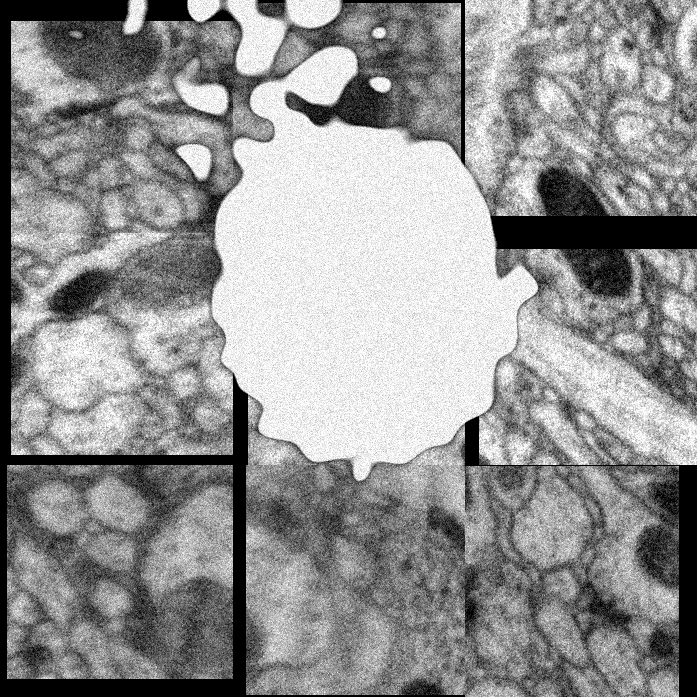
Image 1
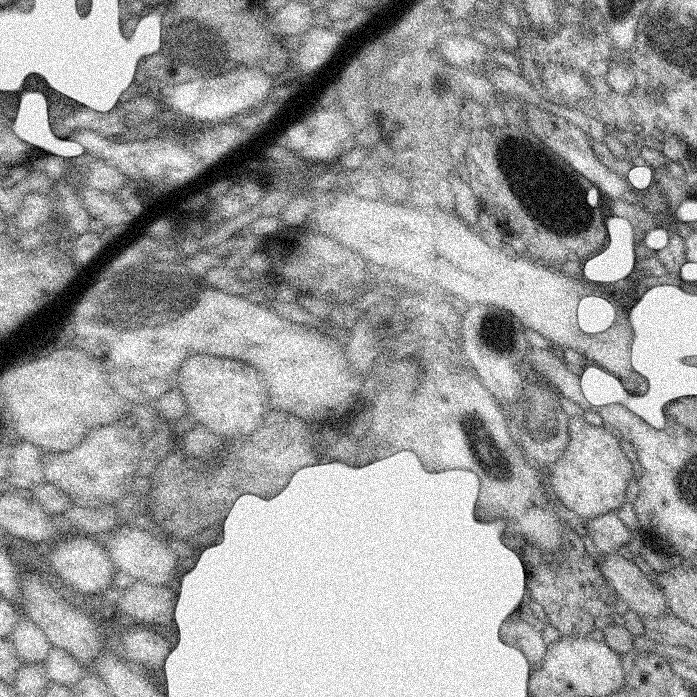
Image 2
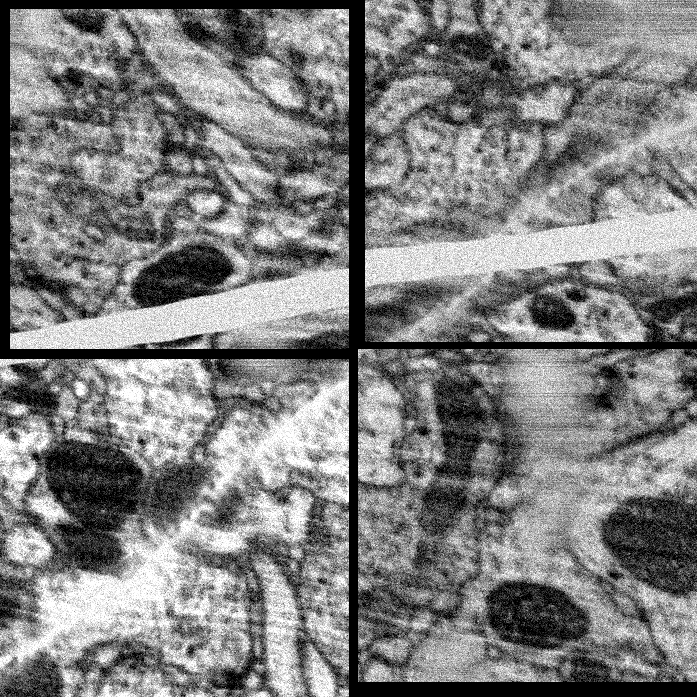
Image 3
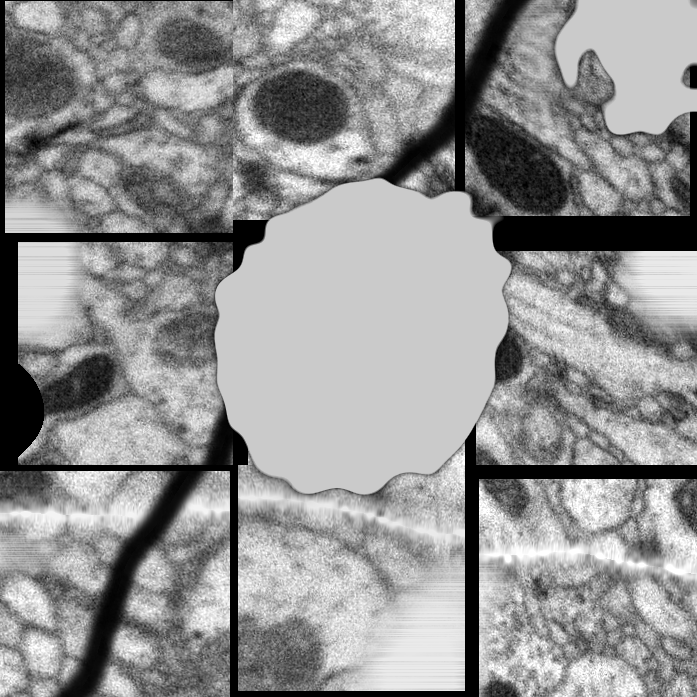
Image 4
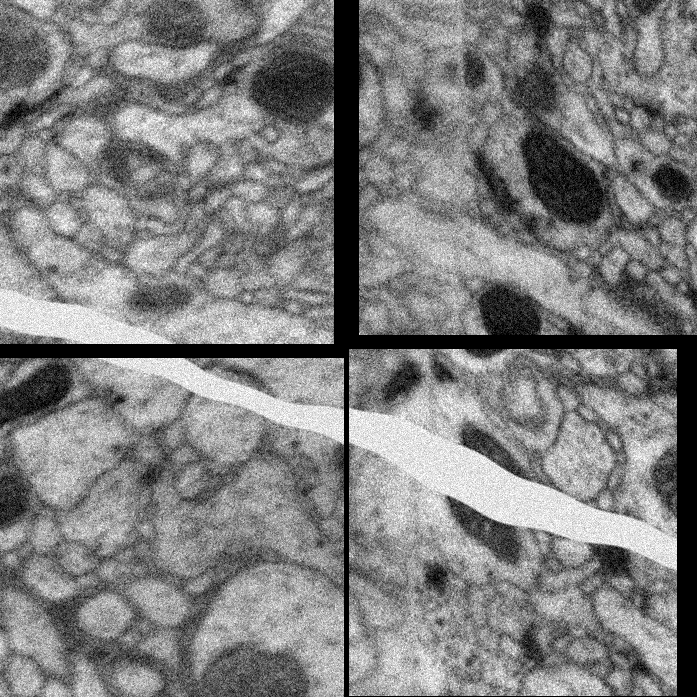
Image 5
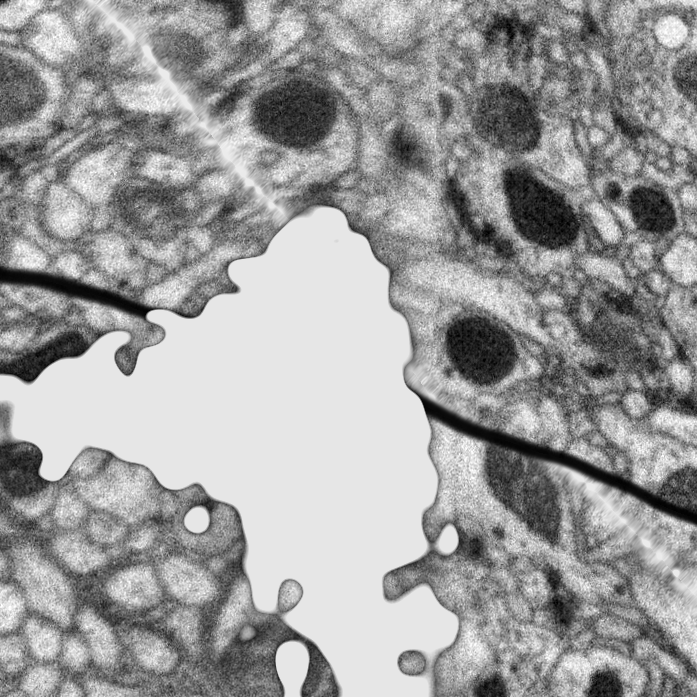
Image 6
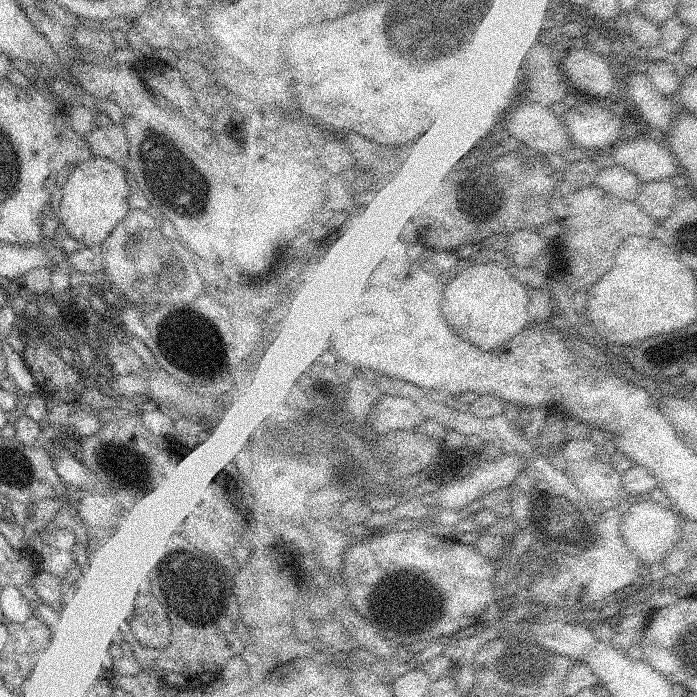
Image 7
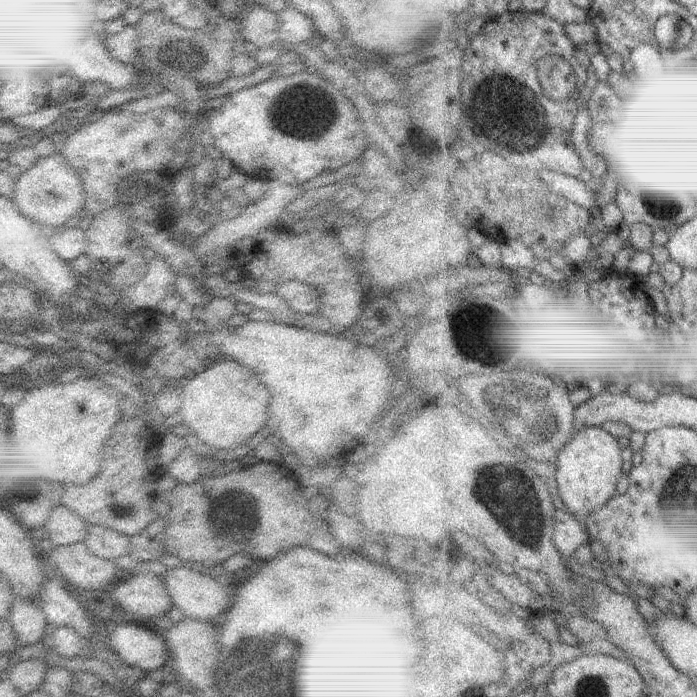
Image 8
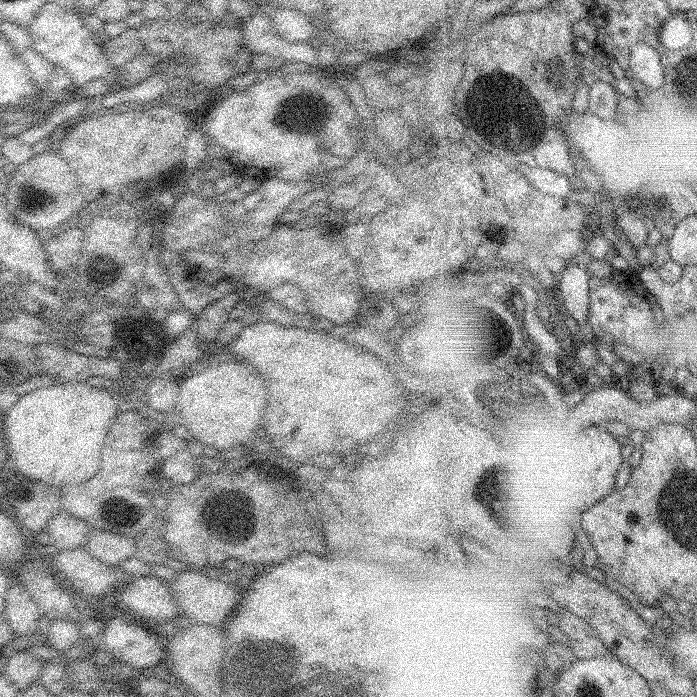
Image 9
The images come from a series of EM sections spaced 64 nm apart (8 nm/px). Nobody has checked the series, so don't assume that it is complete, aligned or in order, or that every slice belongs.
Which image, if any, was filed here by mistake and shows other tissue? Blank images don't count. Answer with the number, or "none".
3

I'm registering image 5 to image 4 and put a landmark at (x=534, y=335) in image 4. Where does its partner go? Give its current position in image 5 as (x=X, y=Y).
(x=551, y=305)

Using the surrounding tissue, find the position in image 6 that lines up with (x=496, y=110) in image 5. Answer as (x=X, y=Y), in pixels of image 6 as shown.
(x=472, y=143)

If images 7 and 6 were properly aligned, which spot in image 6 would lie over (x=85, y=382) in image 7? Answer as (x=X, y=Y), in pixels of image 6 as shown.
(x=581, y=304)

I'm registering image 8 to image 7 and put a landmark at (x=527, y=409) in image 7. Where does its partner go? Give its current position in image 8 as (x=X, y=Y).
(x=185, y=307)

